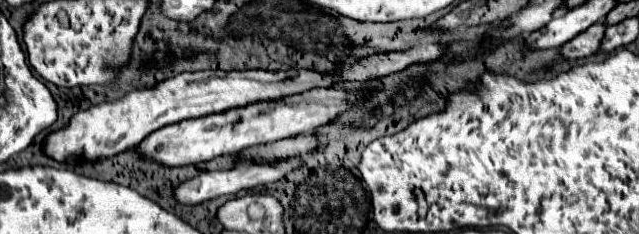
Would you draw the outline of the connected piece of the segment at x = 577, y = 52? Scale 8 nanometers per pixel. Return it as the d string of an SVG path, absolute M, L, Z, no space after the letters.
M596 22L594 26L590 26L588 30L580 32L576 38L572 38L570 42L566 42L560 50L564 60L578 60L578 58L586 58L590 54L594 54L602 42L604 36L604 22Z

